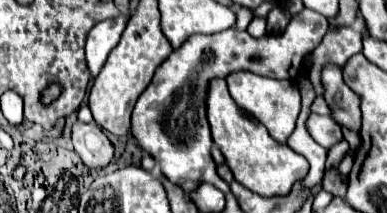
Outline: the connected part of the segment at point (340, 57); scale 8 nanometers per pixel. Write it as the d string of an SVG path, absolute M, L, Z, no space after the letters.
M353 23L349 27L331 27L327 31L327 35L323 37L323 43L311 53L313 55L313 63L309 69L309 79L313 83L315 95L323 97L325 89L321 83L321 70L329 63L329 65L337 65L343 67L347 63L347 59L355 53L361 51L361 23Z

